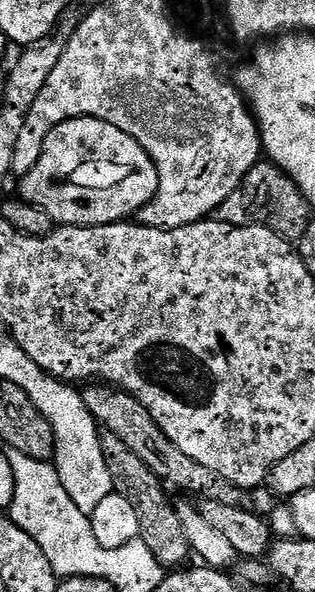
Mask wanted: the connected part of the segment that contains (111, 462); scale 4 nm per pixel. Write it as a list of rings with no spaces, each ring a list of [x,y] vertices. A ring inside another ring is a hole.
[[[100,430],[99,436],[101,453],[105,453],[105,466],[109,468],[113,491],[125,497],[137,513],[139,539],[149,547],[150,552],[164,568],[182,568],[186,564],[183,562],[189,557],[192,558],[193,552],[189,541],[185,539],[185,529],[181,529],[181,517],[177,513],[175,503],[167,496],[168,488],[156,477],[153,469],[149,469],[149,465],[145,465],[145,461],[141,461],[141,457],[137,457],[137,453],[133,453],[133,449],[125,445],[125,441],[121,441],[121,437],[104,430]]]

